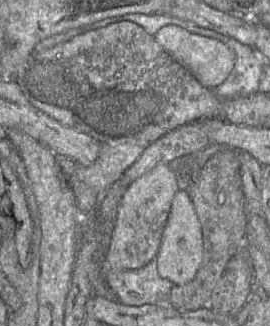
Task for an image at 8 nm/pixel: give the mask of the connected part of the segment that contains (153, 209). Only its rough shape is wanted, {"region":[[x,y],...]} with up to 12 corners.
{"region":[[156,166],[127,187],[106,270],[157,255],[177,176]]}

